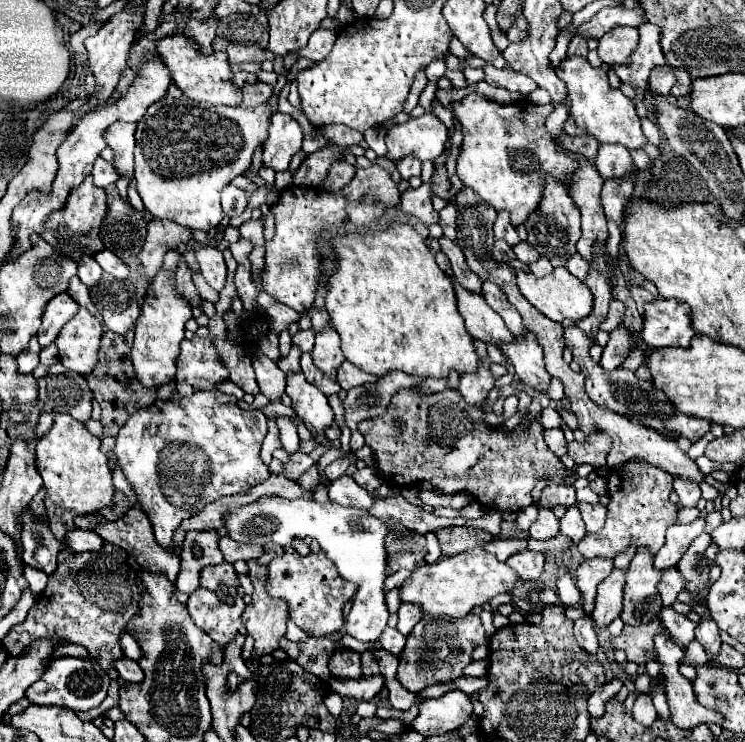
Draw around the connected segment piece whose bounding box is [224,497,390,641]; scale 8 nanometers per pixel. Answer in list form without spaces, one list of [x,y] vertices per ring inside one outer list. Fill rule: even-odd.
[[[270,497],[240,509],[230,509],[224,521],[230,537],[240,543],[276,543],[290,547],[294,539],[316,539],[324,553],[338,567],[338,573],[358,587],[346,619],[348,635],[356,637],[358,641],[378,641],[390,617],[384,593],[384,581],[388,577],[384,539],[388,527],[378,517],[370,515],[366,509],[344,507],[334,501],[318,503],[310,499],[290,501],[282,497]]]

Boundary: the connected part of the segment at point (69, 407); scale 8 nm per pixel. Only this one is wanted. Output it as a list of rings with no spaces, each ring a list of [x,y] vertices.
[[[58,362],[49,368],[44,379],[38,381],[38,387],[38,397],[44,401],[46,411],[68,413],[78,421],[90,419],[94,395],[86,383],[86,377],[68,371]]]

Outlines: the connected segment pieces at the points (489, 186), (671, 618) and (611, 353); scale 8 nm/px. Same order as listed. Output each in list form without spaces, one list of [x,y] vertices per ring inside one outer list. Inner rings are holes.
[[[470,93],[452,103],[454,119],[464,137],[458,153],[458,179],[464,187],[474,189],[496,211],[506,209],[510,221],[516,225],[524,223],[528,213],[538,207],[546,173],[564,181],[576,167],[576,161],[554,145],[544,125],[550,111],[552,105],[538,107],[526,101],[500,105],[478,93]]]
[[[662,607],[660,619],[662,619],[664,627],[670,631],[670,635],[674,637],[672,641],[678,643],[678,645],[686,651],[688,643],[694,639],[694,629],[696,629],[696,625],[694,625],[686,615],[676,613],[672,607]]]
[[[618,327],[616,331],[610,333],[610,341],[604,347],[600,365],[606,371],[620,367],[626,361],[626,357],[630,355],[630,351],[636,345],[636,341],[638,341],[638,335],[634,331],[630,331],[628,327]]]

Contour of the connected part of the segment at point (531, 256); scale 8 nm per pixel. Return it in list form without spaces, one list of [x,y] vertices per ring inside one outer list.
[[[520,241],[520,243],[514,247],[514,253],[516,253],[516,257],[518,257],[522,263],[528,263],[528,265],[540,259],[540,253],[536,251],[536,247],[530,245],[530,243],[526,243],[526,241]]]

